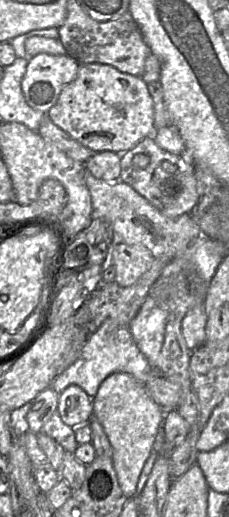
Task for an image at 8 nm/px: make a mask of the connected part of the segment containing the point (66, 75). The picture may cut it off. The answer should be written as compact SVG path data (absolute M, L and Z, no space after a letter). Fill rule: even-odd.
M40 53L29 58L21 82L26 103L47 113L62 89L76 78L79 66L80 63L68 54Z

